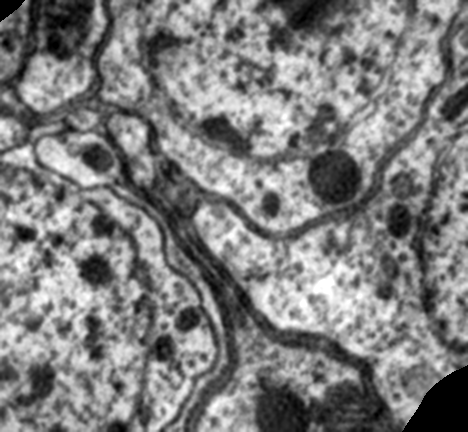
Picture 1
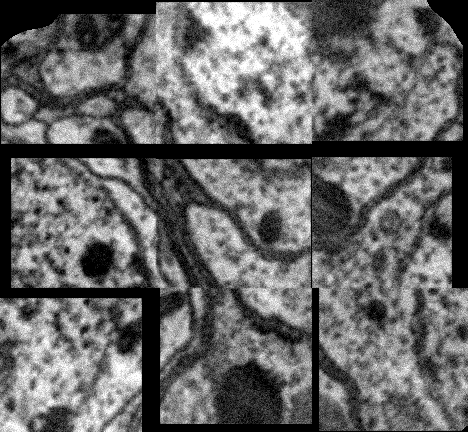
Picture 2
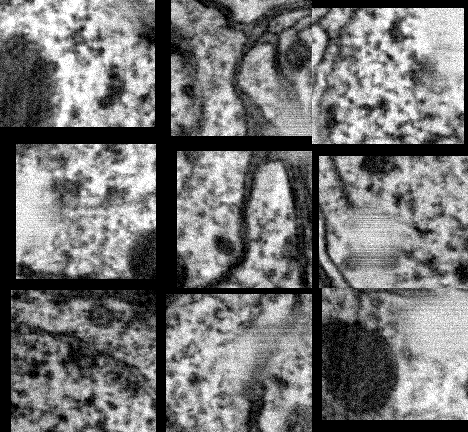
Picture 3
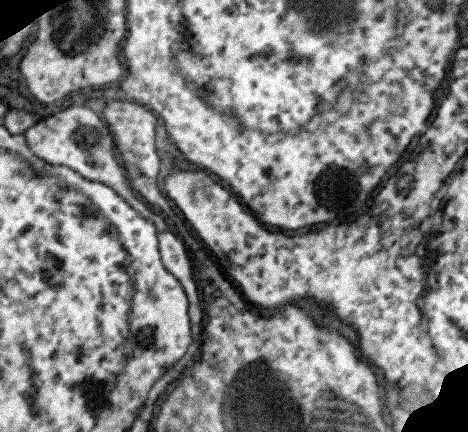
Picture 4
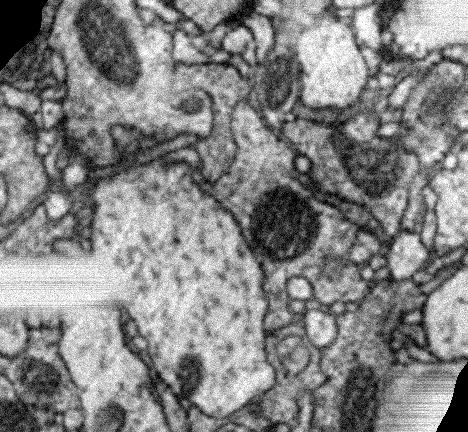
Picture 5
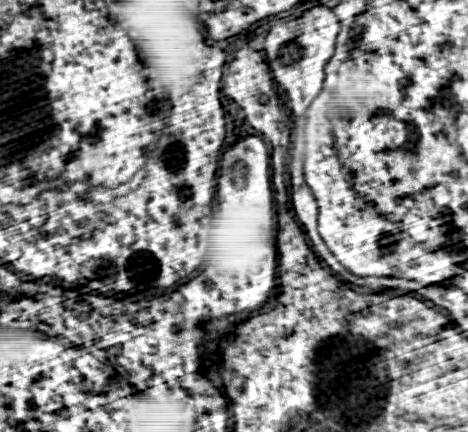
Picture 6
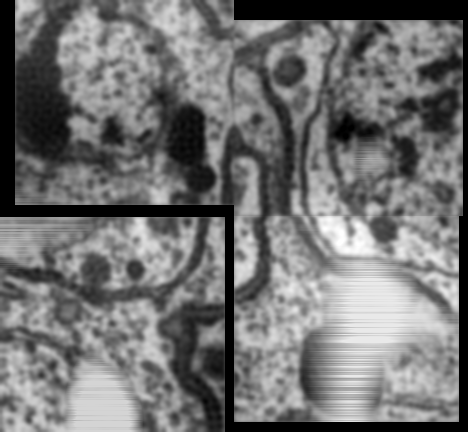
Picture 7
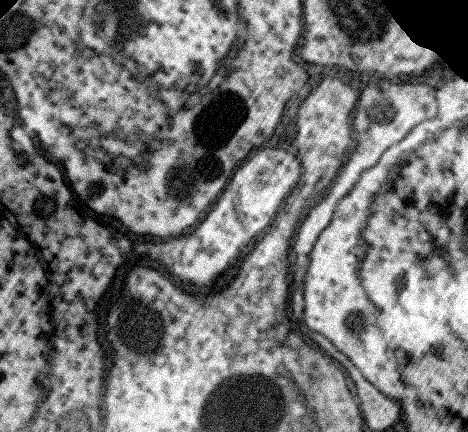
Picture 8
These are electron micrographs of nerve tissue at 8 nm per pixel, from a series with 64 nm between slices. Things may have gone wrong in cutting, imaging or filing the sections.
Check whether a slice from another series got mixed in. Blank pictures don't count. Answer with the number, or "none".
5

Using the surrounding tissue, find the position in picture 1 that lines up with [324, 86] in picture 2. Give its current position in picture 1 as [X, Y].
[306, 75]

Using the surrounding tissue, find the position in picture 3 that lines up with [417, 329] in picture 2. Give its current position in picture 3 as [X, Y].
[175, 420]

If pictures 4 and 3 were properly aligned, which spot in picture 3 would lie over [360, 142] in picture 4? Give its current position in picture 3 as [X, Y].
[106, 240]

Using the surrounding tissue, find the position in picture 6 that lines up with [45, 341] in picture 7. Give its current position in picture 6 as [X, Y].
[54, 341]

